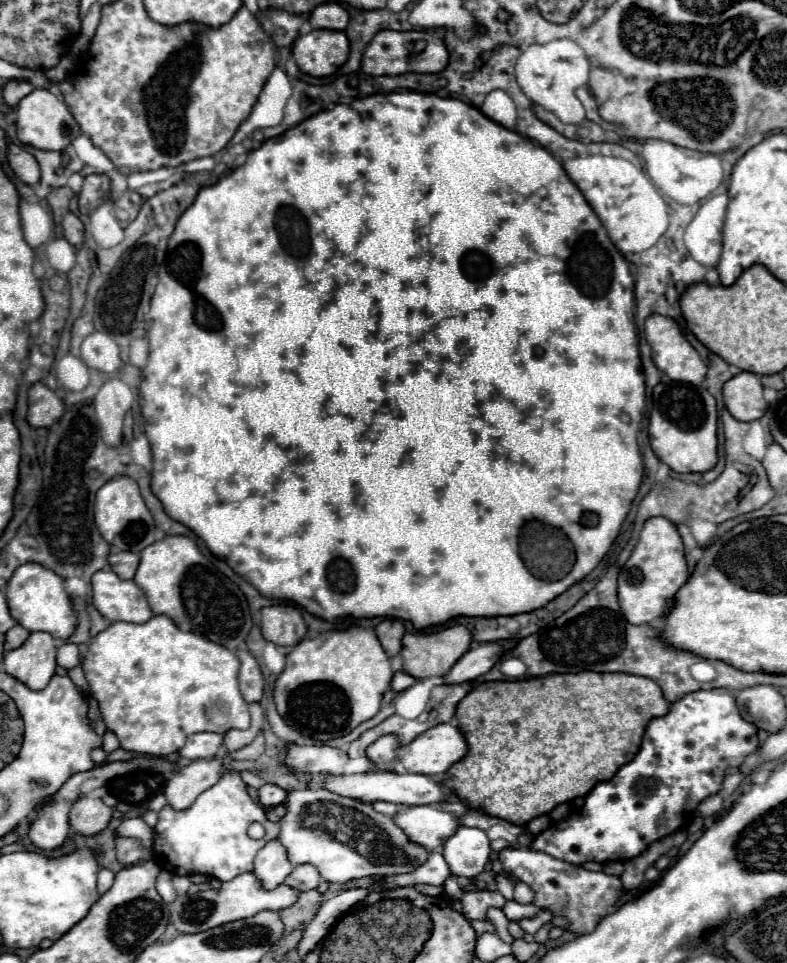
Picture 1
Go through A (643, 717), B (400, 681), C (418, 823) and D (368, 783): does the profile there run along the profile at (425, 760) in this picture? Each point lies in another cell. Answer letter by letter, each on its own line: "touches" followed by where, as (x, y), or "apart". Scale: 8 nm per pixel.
A: touches (465, 745)
B: apart
C: apart
D: touches (417, 773)

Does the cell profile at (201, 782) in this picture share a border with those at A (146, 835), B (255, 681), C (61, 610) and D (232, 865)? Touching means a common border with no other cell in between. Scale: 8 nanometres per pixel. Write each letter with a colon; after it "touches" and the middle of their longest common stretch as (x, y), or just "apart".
A: apart
B: apart
C: apart
D: touches (196, 797)

